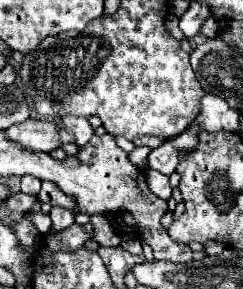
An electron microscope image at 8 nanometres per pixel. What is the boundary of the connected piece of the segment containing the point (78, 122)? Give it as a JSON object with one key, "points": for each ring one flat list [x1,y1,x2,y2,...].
{"points":[[68,115,62,119,65,129,75,137,75,143,82,147,94,135,94,129,85,118]]}

